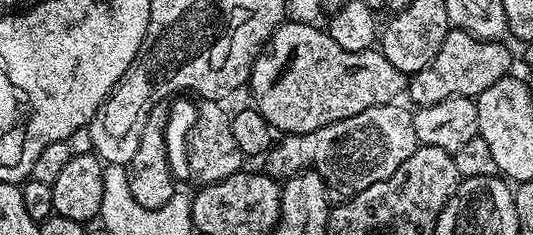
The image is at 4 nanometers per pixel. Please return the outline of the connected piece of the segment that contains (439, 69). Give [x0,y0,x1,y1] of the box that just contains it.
[406,28,513,107]

